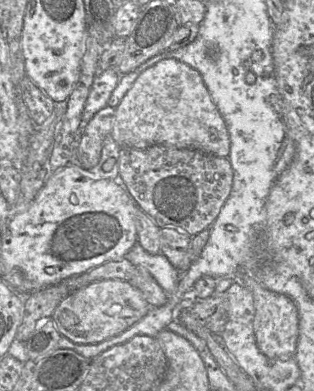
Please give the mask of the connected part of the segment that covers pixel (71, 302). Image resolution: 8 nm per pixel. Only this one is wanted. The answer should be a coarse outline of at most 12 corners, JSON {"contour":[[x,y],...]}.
{"contour":[[128,281],[70,293],[51,319],[61,336],[97,344],[149,311]]}

